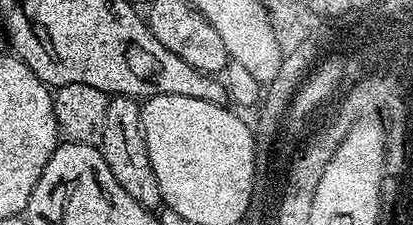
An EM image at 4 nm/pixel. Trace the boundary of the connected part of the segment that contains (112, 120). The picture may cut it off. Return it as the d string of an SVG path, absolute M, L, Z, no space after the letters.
M127 95L108 98L101 153L105 157L105 165L109 165L113 177L117 177L117 185L121 185L121 189L125 189L129 197L148 209L158 208L163 203L163 194L157 185L157 173L153 173L153 165L149 161L145 145L141 107Z

